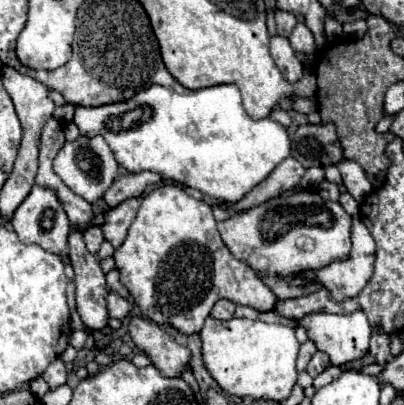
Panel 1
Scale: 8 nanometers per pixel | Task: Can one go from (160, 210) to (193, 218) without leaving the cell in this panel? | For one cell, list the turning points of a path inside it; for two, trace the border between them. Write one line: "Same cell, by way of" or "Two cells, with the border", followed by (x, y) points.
Same cell, by way of (176, 214)

